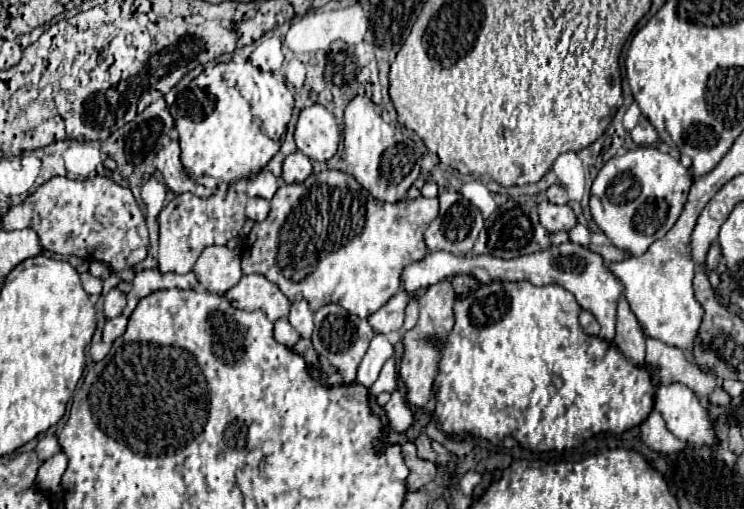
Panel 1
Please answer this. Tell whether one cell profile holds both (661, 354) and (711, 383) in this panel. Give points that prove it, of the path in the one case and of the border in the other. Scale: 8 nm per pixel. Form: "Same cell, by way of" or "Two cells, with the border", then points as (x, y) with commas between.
Same cell, by way of (682, 377)

